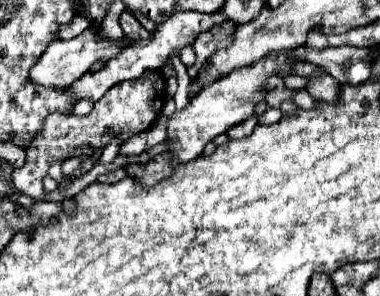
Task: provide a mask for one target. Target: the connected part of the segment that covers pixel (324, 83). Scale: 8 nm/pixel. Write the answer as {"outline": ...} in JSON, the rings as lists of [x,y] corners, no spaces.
{"outline":[[[323,75],[323,77],[311,77],[307,91],[313,99],[317,101],[325,101],[325,103],[335,103],[339,101],[339,93],[341,93],[341,83],[337,83],[337,79],[333,79],[331,75]]]}

